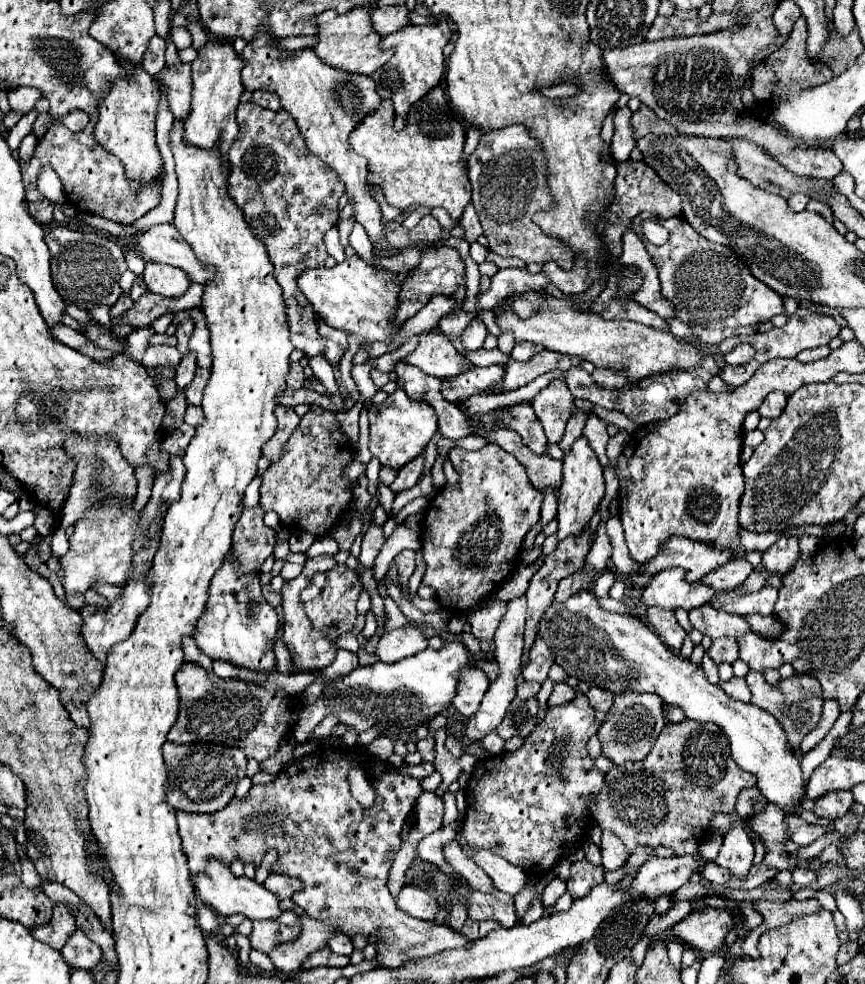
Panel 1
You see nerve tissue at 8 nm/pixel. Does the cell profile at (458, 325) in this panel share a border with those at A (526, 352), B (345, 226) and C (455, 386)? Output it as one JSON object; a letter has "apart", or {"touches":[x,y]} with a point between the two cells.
{"A":"apart","B":"apart","C":"apart"}

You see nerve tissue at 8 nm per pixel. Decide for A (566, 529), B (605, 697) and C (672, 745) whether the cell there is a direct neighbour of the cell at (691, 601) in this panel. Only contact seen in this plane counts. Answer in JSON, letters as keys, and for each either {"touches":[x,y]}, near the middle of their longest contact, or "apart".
{"A":"apart","B":"apart","C":"apart"}

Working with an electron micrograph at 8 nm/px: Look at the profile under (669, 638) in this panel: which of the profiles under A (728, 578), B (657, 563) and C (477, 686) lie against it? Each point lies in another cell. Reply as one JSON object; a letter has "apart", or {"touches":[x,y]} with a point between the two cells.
{"A":"apart","B":"apart","C":"apart"}

